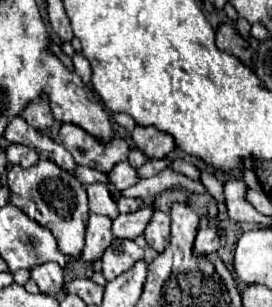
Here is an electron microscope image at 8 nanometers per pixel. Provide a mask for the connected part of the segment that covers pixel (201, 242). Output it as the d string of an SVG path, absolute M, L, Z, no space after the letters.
M207 226L207 228L201 228L197 232L197 238L195 238L195 252L197 254L211 254L219 248L221 240L219 240L219 228L217 226Z

